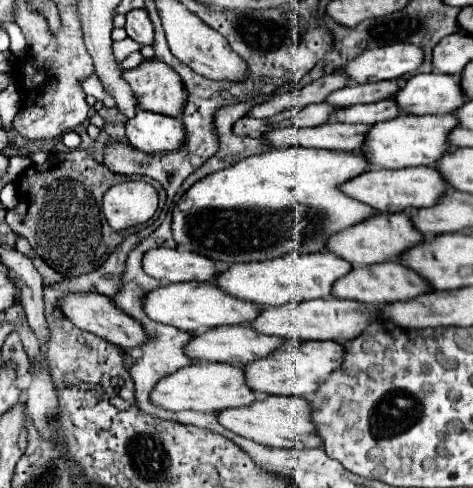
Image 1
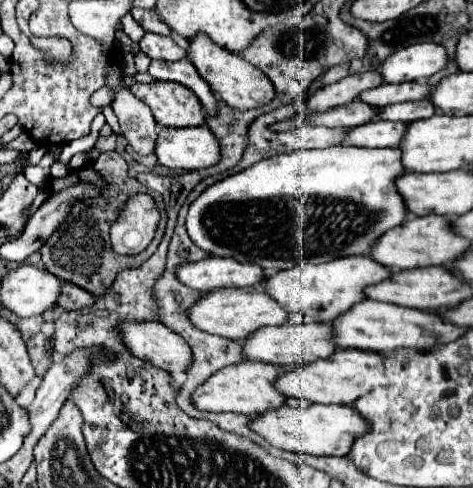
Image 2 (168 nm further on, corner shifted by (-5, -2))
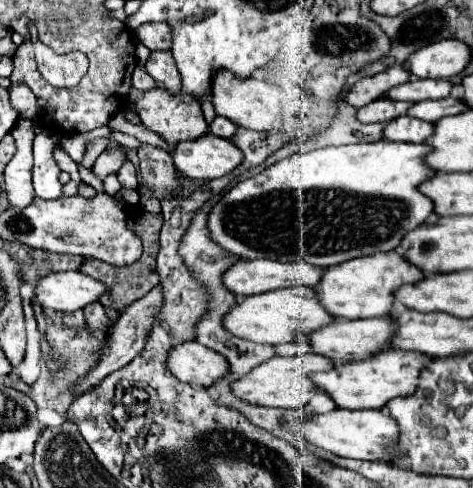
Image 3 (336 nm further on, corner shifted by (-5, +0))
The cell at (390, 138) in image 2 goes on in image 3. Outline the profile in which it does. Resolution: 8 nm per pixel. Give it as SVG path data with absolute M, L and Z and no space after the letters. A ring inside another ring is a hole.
M399 116L385 124L385 140L395 142L425 142L433 136L433 124L411 118L411 116Z

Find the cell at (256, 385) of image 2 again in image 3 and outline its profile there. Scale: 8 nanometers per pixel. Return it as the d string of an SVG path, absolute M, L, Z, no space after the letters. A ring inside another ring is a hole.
M299 354L299 356L291 356L291 358L275 356L275 358L267 360L265 364L257 366L255 370L251 370L245 378L237 380L231 388L233 388L235 396L239 396L241 400L251 402L251 404L271 406L271 408L301 408L301 406L309 404L309 400L315 394L323 392L313 384L311 374L325 372L331 368L333 368L333 362L329 362L329 358L321 358L319 354Z

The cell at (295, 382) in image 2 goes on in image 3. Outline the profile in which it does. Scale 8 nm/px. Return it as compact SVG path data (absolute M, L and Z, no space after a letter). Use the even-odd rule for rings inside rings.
M385 350L373 358L361 362L339 364L329 372L313 374L313 382L323 388L339 408L349 410L381 410L389 400L399 396L411 396L417 390L419 374L431 358L411 350Z

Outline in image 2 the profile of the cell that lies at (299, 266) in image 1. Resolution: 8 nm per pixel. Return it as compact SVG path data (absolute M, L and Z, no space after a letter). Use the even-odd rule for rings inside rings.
M345 256L325 264L297 264L289 270L265 276L261 288L275 298L287 312L301 312L313 322L331 322L335 316L349 310L363 296L363 288L389 278L389 270L371 260L369 256Z

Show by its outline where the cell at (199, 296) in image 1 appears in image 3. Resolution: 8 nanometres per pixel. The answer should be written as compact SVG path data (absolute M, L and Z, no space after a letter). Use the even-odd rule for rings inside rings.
M291 286L257 296L247 296L237 302L225 316L225 328L231 334L271 346L287 342L305 344L305 334L309 334L309 330L317 330L317 326L325 326L325 322L333 322L333 314L329 314L321 306L321 302L317 302L317 294L309 286Z

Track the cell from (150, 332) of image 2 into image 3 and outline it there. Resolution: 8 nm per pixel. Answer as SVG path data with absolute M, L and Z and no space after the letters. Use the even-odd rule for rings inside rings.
M185 342L171 350L167 366L173 376L191 386L209 388L229 374L229 364L221 354L201 346L199 342Z

